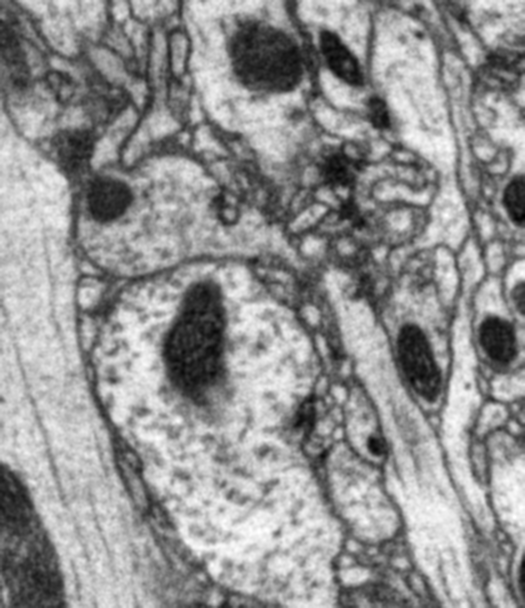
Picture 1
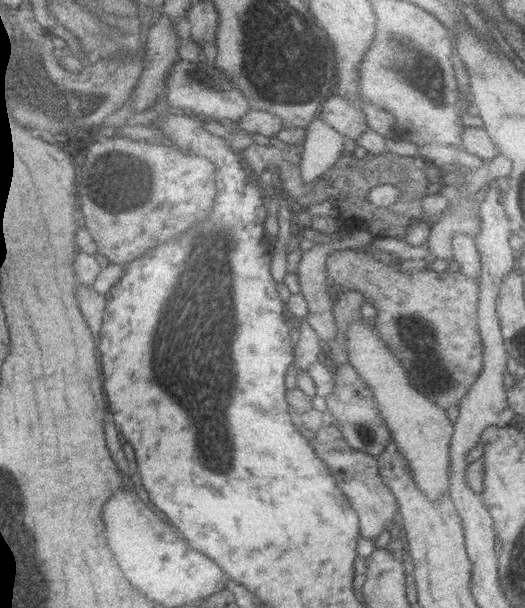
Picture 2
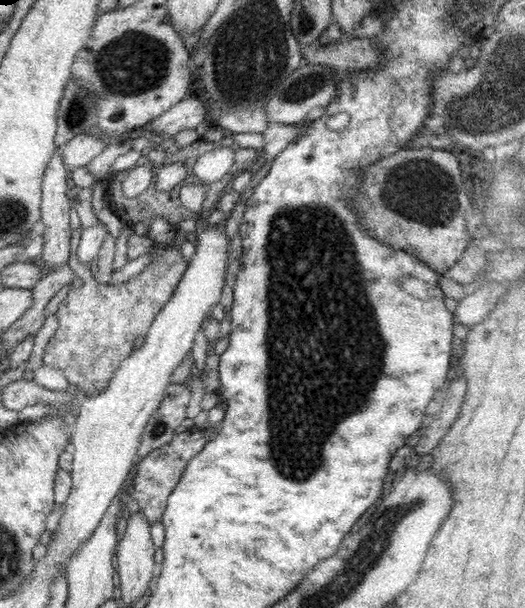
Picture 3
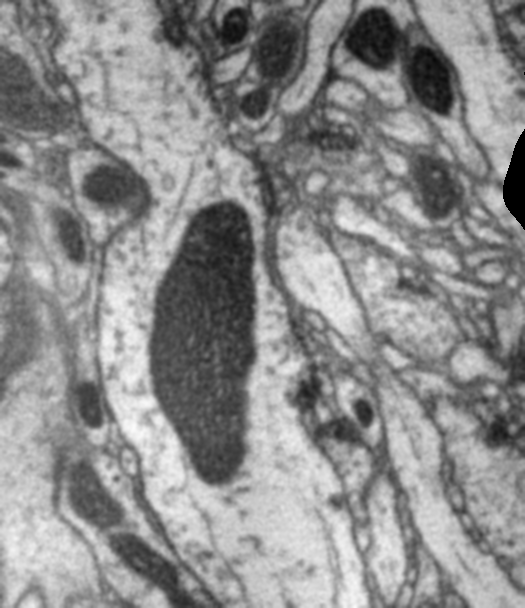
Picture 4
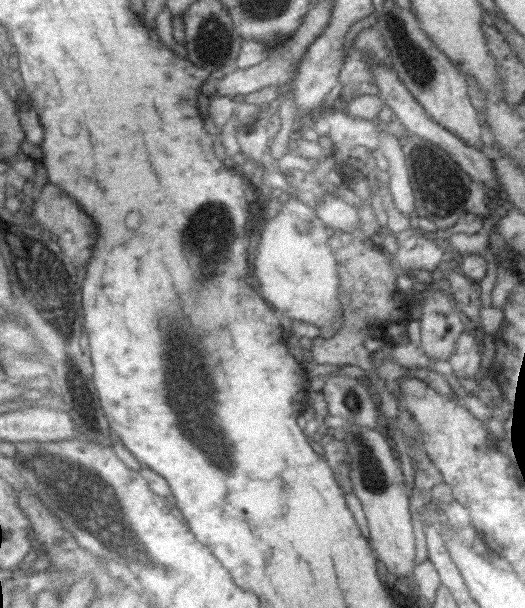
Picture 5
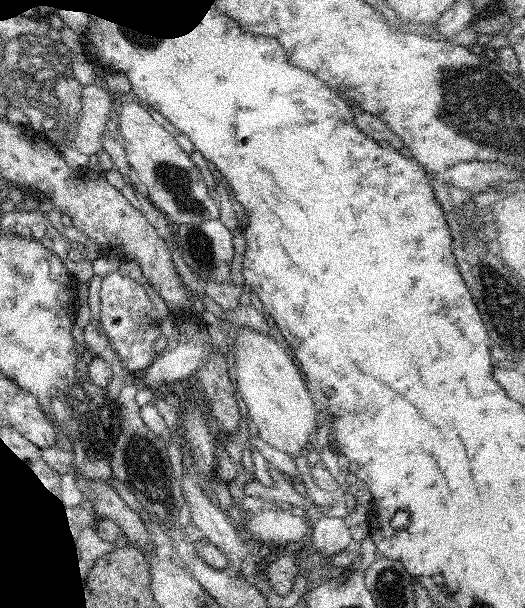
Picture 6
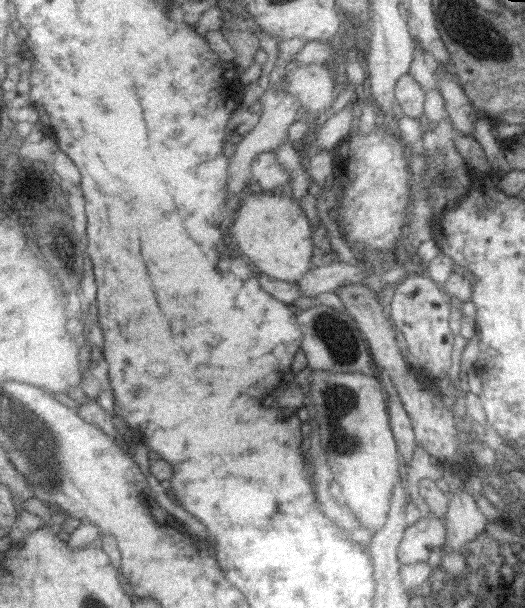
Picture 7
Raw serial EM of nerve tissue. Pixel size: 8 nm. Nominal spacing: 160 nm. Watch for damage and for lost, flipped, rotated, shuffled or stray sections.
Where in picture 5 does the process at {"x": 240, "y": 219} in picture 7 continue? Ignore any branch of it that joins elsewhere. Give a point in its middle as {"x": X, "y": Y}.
{"x": 296, "y": 272}

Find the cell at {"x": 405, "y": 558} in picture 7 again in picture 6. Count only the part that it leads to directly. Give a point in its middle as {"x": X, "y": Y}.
{"x": 92, "y": 120}

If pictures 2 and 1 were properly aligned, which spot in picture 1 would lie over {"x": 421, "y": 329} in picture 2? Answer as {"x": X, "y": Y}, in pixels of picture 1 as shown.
{"x": 406, "y": 323}

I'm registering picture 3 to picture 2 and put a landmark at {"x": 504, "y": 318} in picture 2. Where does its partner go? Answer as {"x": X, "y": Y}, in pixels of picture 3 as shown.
{"x": 35, "y": 327}

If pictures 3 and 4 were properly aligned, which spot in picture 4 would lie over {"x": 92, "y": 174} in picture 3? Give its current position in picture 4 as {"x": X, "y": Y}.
{"x": 431, "y": 161}

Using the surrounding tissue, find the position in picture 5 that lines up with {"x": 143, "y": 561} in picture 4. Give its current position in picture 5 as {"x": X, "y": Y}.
{"x": 179, "y": 574}

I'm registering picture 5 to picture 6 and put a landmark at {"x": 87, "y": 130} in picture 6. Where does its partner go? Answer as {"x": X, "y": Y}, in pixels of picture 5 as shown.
{"x": 443, "y": 541}

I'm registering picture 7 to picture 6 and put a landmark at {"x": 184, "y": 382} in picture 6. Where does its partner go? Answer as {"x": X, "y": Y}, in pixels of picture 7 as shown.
{"x": 377, "y": 251}

